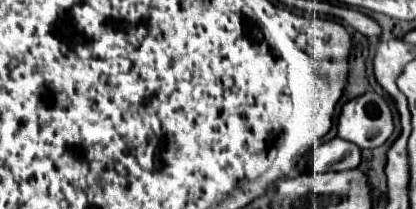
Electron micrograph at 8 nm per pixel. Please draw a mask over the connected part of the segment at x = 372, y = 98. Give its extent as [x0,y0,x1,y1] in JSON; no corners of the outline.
[339,92,393,148]

